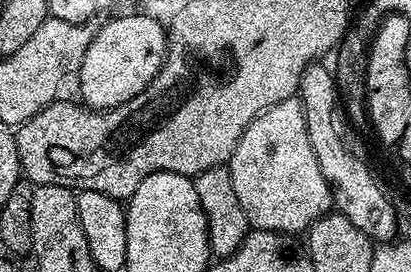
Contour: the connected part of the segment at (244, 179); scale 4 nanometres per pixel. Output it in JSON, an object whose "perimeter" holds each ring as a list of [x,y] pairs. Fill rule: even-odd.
{"perimeter":[[[297,96],[284,99],[262,114],[244,131],[238,140],[236,151],[230,157],[228,168],[232,175],[232,187],[236,187],[236,199],[244,207],[244,215],[254,229],[273,233],[305,234],[310,225],[332,209],[330,184],[326,181],[324,165],[317,161],[316,151],[310,142],[305,108]]]}

